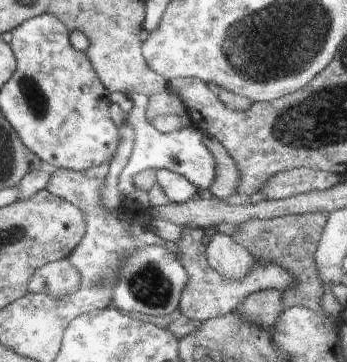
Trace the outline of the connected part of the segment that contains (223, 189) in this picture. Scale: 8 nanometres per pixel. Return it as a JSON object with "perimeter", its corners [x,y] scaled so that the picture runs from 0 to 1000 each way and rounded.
{"perimeter":[[[588,370],[585,395],[620,442],[620,489],[599,517],[602,528],[631,550],[683,552],[674,533],[674,517],[686,503],[686,467],[677,448],[620,378]]]}

